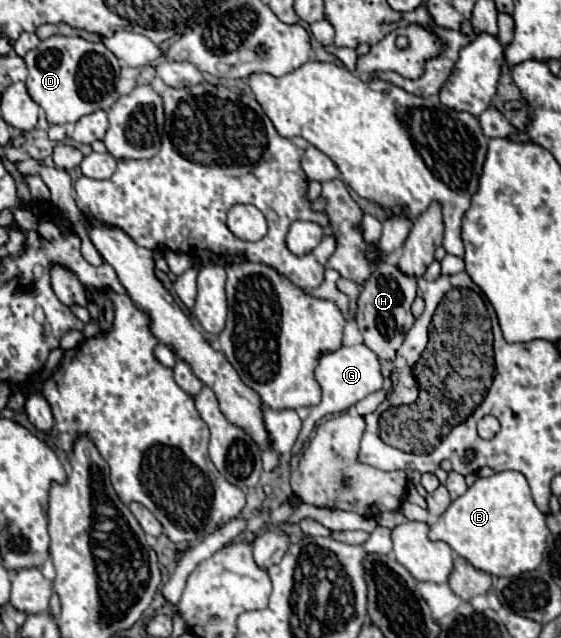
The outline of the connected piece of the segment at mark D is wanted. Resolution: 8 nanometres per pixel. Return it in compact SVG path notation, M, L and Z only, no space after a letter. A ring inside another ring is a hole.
M53 35L43 39L39 47L25 55L29 71L27 91L31 99L45 109L49 123L77 123L83 115L91 115L99 109L107 111L119 97L115 93L115 61L117 59L103 43L89 43L81 37Z

